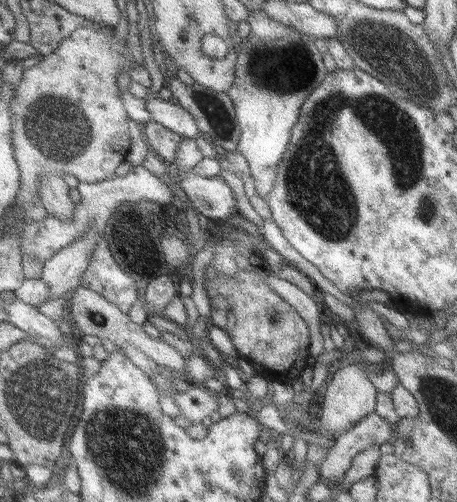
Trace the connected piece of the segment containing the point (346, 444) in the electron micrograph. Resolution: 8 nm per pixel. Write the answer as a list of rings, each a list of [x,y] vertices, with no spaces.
[[[376,411],[358,421],[354,426],[345,433],[342,433],[335,441],[334,446],[328,448],[328,454],[325,461],[320,463],[320,482],[328,485],[329,483],[336,483],[341,481],[345,474],[351,469],[354,457],[359,455],[365,449],[370,448],[372,445],[383,445],[392,438],[393,427],[390,423],[379,415]]]

